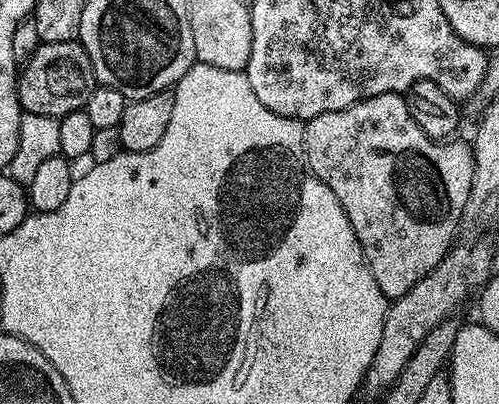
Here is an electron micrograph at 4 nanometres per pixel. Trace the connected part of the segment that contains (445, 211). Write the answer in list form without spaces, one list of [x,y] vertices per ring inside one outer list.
[[[386,92],[377,94],[373,98],[359,100],[345,110],[329,110],[329,114],[317,114],[317,118],[306,121],[303,125],[303,152],[307,156],[307,166],[311,169],[311,173],[321,182],[325,182],[325,186],[329,186],[333,194],[337,194],[337,202],[341,202],[353,226],[353,234],[357,234],[359,245],[363,247],[363,256],[367,259],[367,265],[373,274],[373,282],[381,286],[381,294],[385,294],[388,301],[394,302],[401,299],[416,282],[425,278],[447,257],[452,244],[457,240],[455,231],[458,230],[459,224],[464,223],[463,211],[469,202],[469,194],[473,186],[475,154],[470,143],[462,144],[459,138],[444,141],[429,138],[429,134],[425,134],[425,130],[421,130],[421,126],[413,122],[413,114],[409,110],[406,99],[398,92]]]

